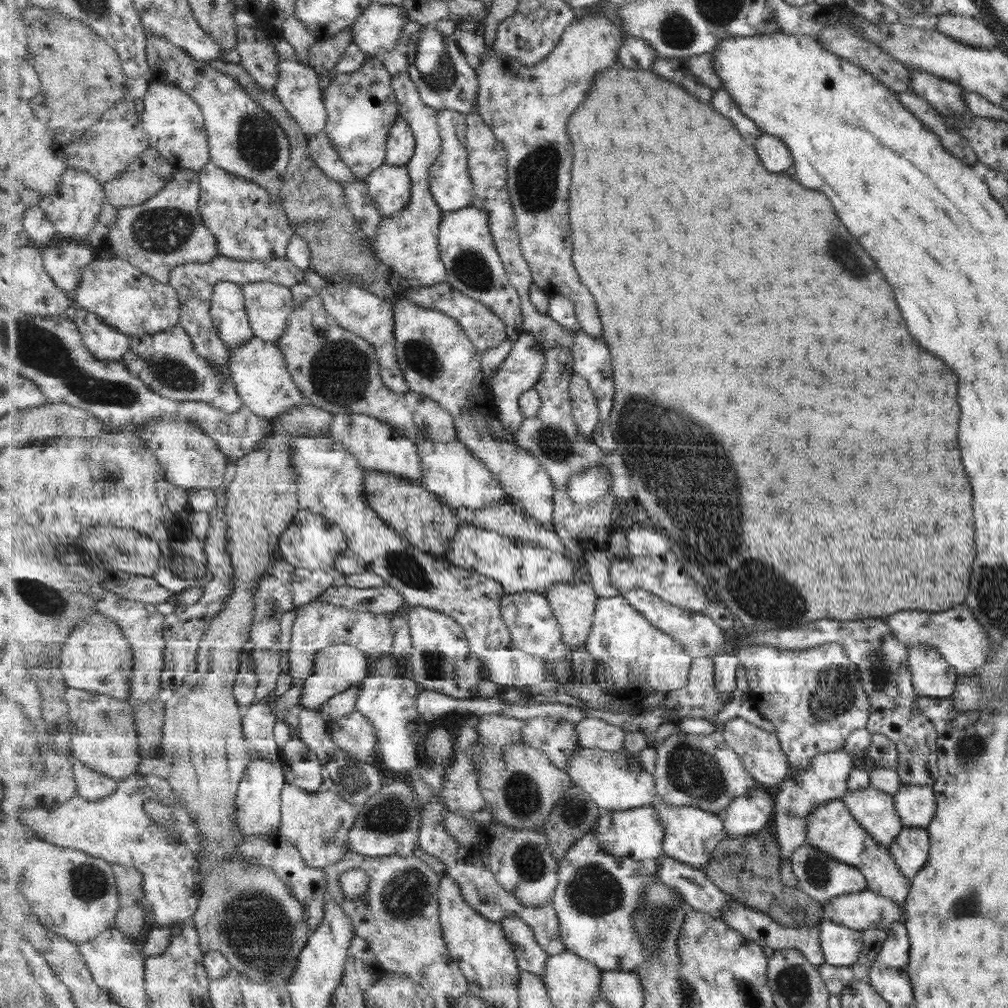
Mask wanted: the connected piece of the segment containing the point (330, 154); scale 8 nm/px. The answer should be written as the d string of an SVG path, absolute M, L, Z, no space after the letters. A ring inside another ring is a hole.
M325 130L318 132L316 135L308 135L309 151L312 159L315 160L317 167L324 171L332 180L339 182L342 186L347 185L352 180L360 180L353 177L353 171L340 158L340 155L331 146L331 140L327 138Z

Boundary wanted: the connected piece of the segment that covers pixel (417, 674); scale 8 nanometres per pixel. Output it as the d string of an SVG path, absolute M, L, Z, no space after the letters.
M424 606L410 608L406 617L413 640L413 650L409 656L409 662L413 666L413 680L431 691L457 699L480 697L479 683L483 677L484 664L469 647L468 636L461 623L441 611Z

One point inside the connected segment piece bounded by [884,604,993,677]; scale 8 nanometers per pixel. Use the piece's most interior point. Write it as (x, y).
(958, 638)

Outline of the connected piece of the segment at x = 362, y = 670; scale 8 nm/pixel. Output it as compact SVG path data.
M345 643L329 646L315 658L314 673L305 681L303 693L301 693L301 701L299 701L301 708L319 711L325 702L329 702L345 690L359 686L372 672L368 656L355 646Z

